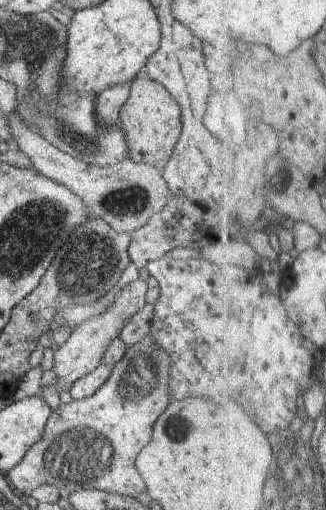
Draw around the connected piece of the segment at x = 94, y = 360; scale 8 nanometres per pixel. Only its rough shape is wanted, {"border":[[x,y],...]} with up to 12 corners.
{"border":[[147,282],[82,322],[54,353],[59,393],[101,365],[108,344],[147,305]]}

